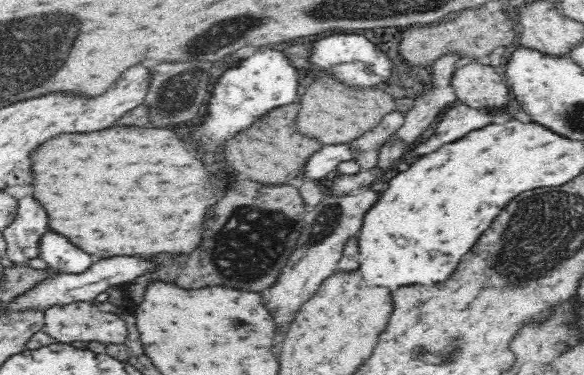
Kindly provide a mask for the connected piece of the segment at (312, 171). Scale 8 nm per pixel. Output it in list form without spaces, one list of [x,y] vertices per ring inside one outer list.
[[[351,142],[324,144],[324,146],[311,155],[309,161],[307,161],[303,179],[293,181],[291,185],[298,188],[305,181],[323,178],[328,173],[331,173],[331,171],[335,171],[339,163],[343,163],[343,161],[355,161],[355,159],[357,159],[357,152],[355,152],[355,148],[353,148]]]

